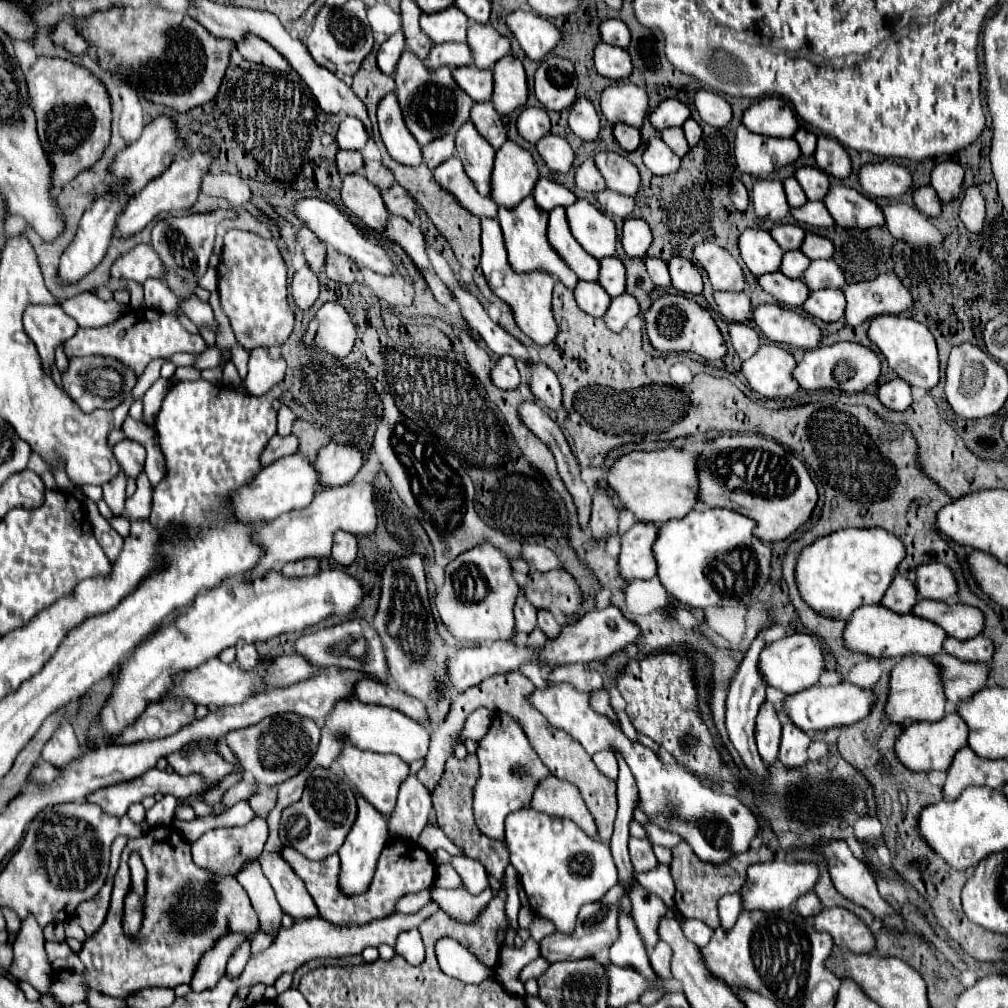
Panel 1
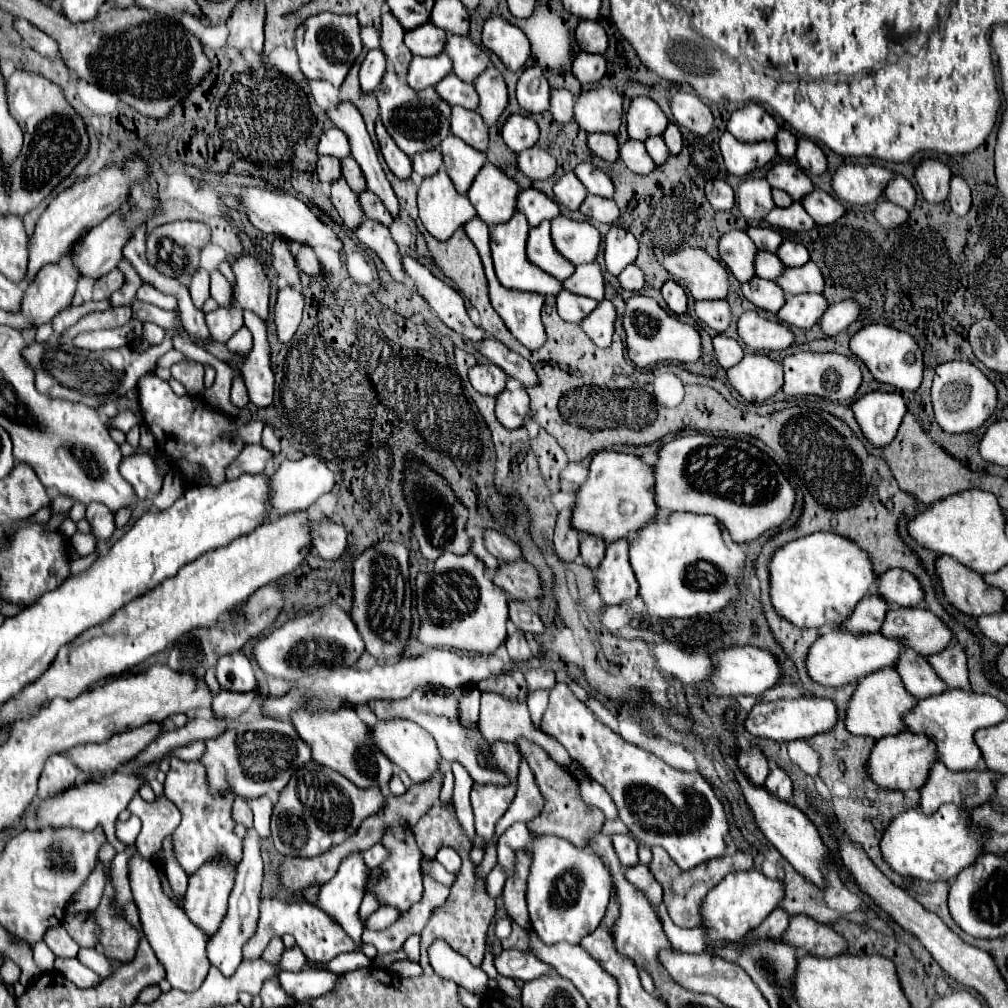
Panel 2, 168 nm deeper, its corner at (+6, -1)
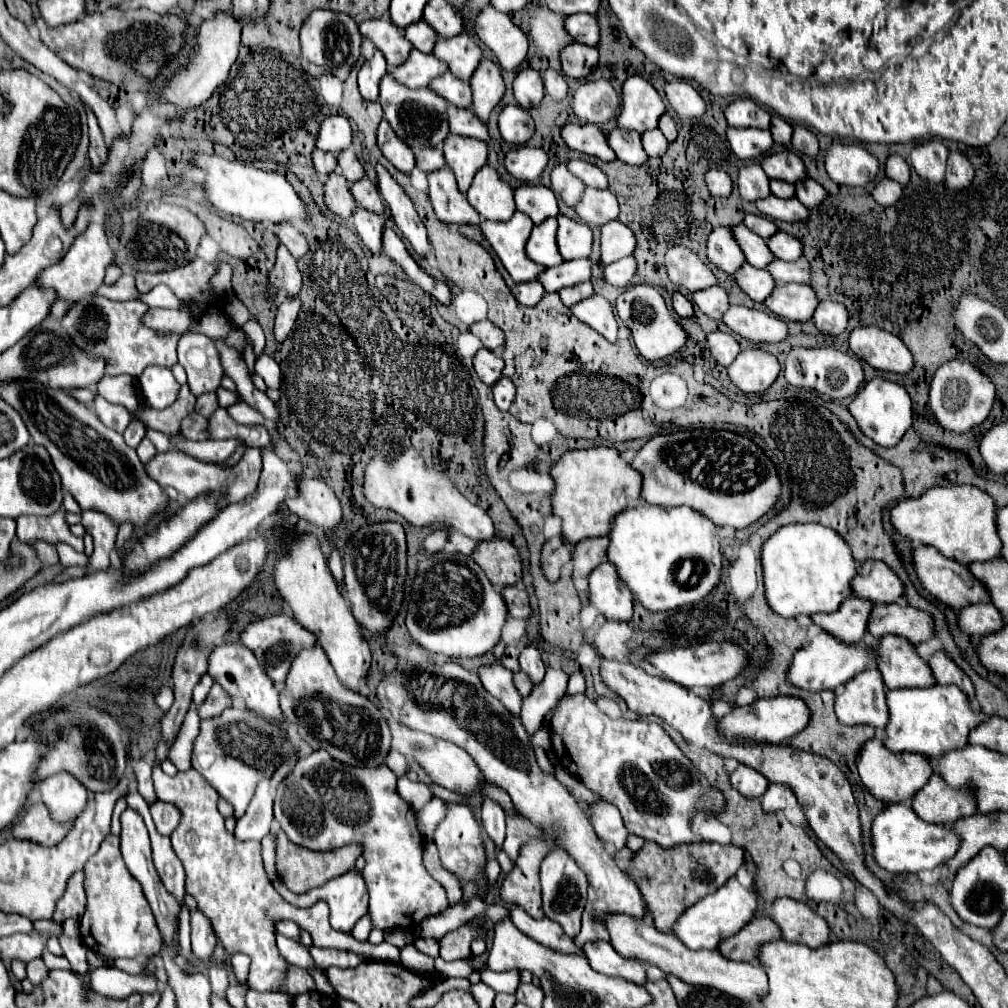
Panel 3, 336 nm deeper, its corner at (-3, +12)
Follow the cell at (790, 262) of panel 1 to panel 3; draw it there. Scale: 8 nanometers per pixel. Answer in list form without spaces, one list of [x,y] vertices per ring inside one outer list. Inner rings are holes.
[[[743,223],[733,227],[733,235],[739,241],[739,247],[743,249],[749,265],[753,265],[757,269],[763,269],[775,259],[775,255],[767,249],[767,241],[759,235],[751,233],[751,229],[747,229]]]

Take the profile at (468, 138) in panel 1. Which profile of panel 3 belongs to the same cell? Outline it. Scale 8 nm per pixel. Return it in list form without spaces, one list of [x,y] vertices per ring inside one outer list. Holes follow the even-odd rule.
[[[449,133],[443,145],[443,153],[447,165],[457,177],[459,191],[467,193],[473,175],[487,163],[487,143],[475,141],[471,137],[455,137],[453,133]]]

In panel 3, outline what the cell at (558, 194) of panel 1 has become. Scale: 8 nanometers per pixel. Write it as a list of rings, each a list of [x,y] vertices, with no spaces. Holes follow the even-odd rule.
[[[521,185],[515,189],[515,205],[517,211],[523,211],[531,217],[535,225],[545,221],[547,217],[557,217],[559,207],[553,191],[543,185]]]

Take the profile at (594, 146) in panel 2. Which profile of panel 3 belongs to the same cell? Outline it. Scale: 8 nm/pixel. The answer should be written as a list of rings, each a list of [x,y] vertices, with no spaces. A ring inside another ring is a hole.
[[[565,125],[561,129],[563,141],[581,153],[595,155],[603,161],[615,159],[615,153],[611,153],[611,147],[607,145],[607,135],[597,125]]]

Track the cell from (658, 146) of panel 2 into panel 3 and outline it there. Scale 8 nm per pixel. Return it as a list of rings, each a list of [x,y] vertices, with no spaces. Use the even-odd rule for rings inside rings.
[[[653,129],[653,131],[643,133],[643,147],[649,157],[661,157],[665,155],[669,141],[663,137],[663,133],[659,133],[659,129]]]

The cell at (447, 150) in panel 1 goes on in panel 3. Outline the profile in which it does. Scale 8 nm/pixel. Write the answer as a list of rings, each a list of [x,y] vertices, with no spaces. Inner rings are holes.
[[[419,149],[417,151],[417,167],[425,173],[431,173],[431,171],[445,167],[443,151],[441,149]]]

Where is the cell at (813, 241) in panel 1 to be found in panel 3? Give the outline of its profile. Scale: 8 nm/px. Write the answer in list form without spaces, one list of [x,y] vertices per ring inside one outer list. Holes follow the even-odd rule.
[[[777,231],[769,239],[769,249],[771,253],[775,253],[777,259],[783,261],[795,261],[803,255],[803,243],[795,235],[789,235],[785,231]]]

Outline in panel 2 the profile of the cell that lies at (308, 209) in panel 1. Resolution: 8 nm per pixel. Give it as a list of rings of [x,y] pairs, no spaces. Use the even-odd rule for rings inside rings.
[[[240,188],[236,192],[236,196],[240,200],[238,212],[240,214],[246,214],[246,218],[250,220],[250,224],[254,228],[258,228],[260,232],[274,234],[274,236],[280,236],[284,240],[306,244],[306,246],[312,246],[312,248],[324,246],[324,248],[330,248],[330,250],[336,250],[336,252],[342,250],[342,242],[332,232],[332,228],[326,226],[326,224],[322,224],[312,214],[312,210],[302,200],[298,200],[296,196],[276,194],[276,192],[270,192],[266,188]]]

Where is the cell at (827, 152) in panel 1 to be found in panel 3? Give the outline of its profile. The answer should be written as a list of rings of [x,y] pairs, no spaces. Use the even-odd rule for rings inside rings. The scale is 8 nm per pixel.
[[[795,125],[795,133],[793,133],[793,141],[791,141],[793,149],[797,153],[809,155],[809,157],[817,157],[819,155],[819,139],[813,131],[809,131],[803,125]]]

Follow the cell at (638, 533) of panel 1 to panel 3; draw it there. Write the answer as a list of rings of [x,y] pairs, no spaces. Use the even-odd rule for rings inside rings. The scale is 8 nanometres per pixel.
[[[601,563],[589,575],[591,603],[609,619],[609,621],[629,621],[633,615],[633,593],[619,581],[615,565]]]

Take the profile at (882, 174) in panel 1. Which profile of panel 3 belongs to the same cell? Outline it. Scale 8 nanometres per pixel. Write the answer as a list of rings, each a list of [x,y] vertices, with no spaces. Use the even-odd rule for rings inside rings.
[[[833,143],[825,155],[825,167],[835,183],[851,187],[865,187],[879,173],[877,157],[857,143]]]

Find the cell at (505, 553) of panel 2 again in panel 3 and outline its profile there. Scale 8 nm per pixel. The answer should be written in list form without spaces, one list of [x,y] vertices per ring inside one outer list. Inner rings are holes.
[[[407,449],[403,455],[391,461],[375,457],[365,471],[365,495],[375,507],[397,511],[417,527],[439,523],[443,527],[459,529],[475,541],[491,541],[497,537],[495,525],[491,525],[487,511],[479,505],[469,503],[443,473],[427,469],[423,465],[423,459],[413,449]]]

